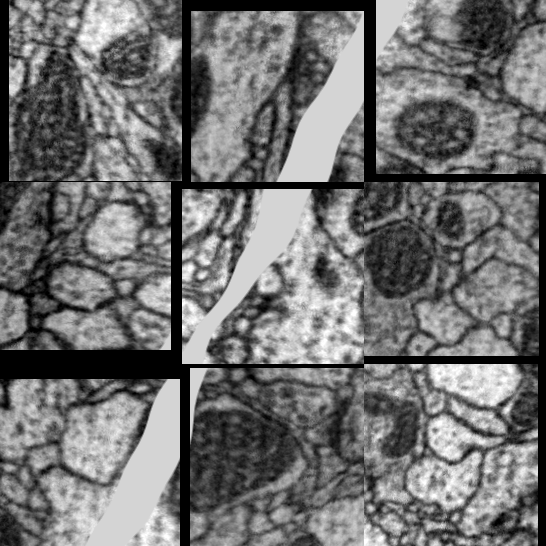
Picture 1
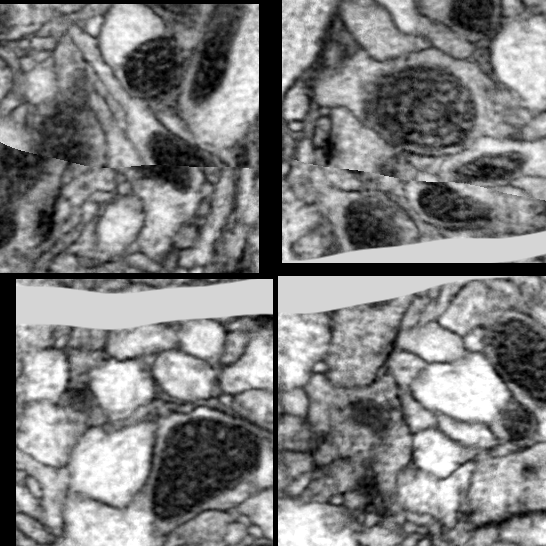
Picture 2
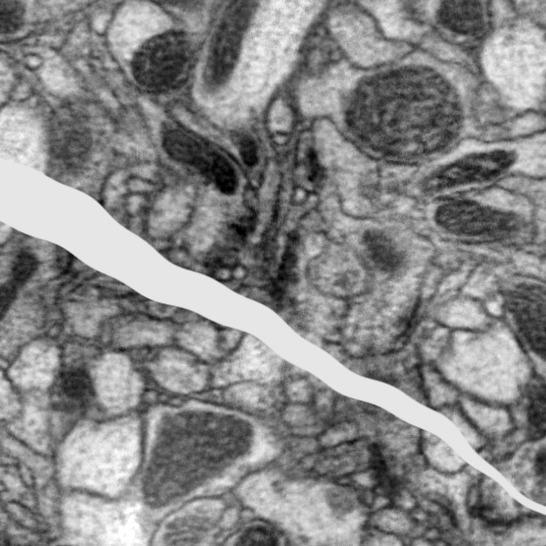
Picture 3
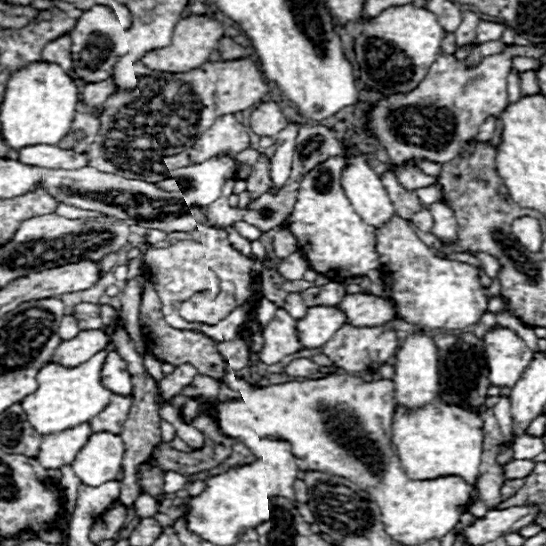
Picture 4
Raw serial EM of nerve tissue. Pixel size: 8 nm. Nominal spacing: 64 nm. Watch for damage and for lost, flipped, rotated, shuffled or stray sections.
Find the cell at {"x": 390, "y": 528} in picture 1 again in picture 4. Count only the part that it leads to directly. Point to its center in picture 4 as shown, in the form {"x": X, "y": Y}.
{"x": 149, "y": 531}

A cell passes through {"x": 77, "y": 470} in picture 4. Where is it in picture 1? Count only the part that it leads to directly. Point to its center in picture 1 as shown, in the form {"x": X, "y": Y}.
{"x": 448, "y": 441}

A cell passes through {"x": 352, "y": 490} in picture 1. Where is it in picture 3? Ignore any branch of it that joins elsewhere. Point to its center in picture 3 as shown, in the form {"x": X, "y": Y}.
{"x": 332, "y": 467}

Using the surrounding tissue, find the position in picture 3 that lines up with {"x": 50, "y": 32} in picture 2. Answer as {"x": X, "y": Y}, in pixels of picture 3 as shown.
{"x": 57, "y": 30}

